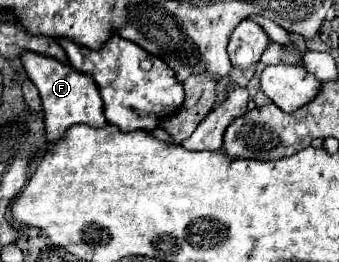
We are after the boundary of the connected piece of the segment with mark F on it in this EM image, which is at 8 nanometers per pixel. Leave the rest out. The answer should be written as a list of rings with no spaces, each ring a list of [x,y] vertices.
[[[23,53],[21,61],[23,61],[23,67],[25,67],[29,79],[35,83],[35,87],[41,93],[47,143],[55,143],[55,141],[63,139],[67,129],[77,123],[85,123],[89,127],[105,127],[107,125],[99,89],[95,87],[95,81],[89,75],[75,71],[71,65],[63,65],[51,57],[41,57],[35,53]]]

